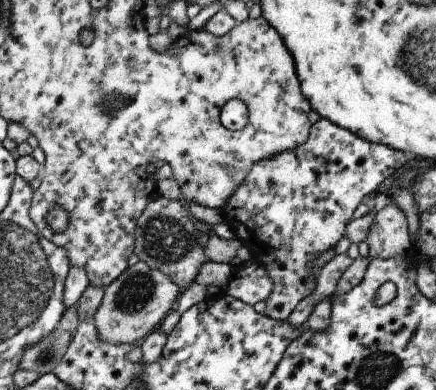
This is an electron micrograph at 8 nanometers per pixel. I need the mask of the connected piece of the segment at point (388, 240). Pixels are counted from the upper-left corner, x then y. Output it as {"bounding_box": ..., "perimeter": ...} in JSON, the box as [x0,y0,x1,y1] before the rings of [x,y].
{"bounding_box":[368,202,412,259],"perimeter":[[[389,202],[376,213],[368,237],[368,258],[388,259],[400,257],[412,245],[408,239],[406,218],[401,209]]]}

